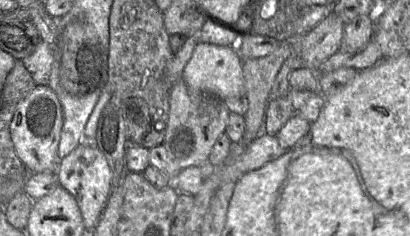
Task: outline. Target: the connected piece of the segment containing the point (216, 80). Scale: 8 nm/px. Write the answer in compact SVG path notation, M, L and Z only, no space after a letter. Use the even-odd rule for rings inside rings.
M198 43L187 62L182 78L193 89L210 93L221 100L230 97L244 96L244 79L242 59L230 46L219 46L210 43Z

